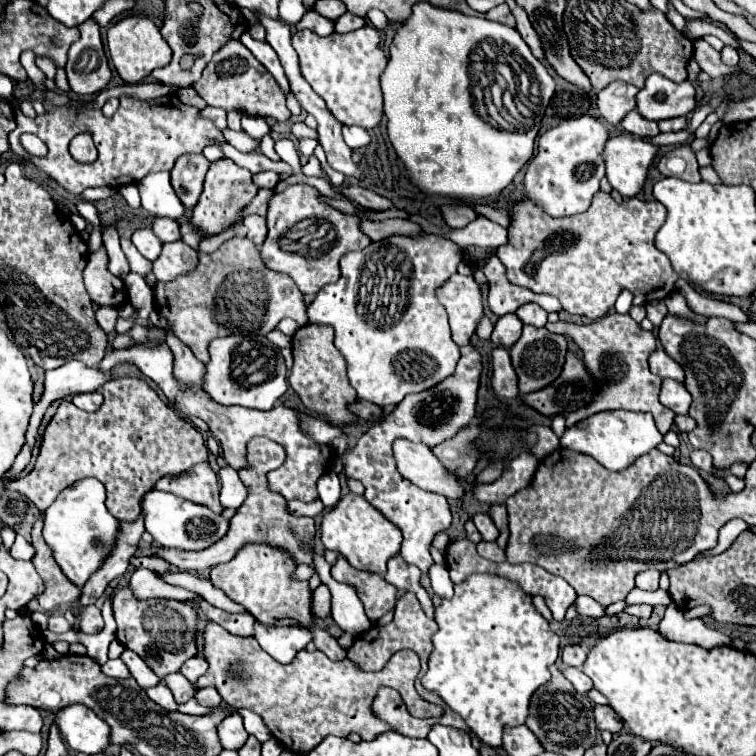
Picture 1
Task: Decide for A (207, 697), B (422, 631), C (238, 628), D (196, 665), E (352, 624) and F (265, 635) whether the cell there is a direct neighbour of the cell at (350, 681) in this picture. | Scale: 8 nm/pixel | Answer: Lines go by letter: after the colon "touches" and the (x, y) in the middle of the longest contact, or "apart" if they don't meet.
A: touches (217, 691)
B: touches (388, 661)
C: touches (228, 630)
D: touches (207, 663)
E: apart
F: touches (271, 656)

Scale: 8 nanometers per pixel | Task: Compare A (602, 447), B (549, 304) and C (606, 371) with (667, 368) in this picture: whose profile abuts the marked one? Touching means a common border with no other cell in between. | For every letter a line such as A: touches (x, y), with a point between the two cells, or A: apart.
A: apart
B: apart
C: touches (649, 366)

